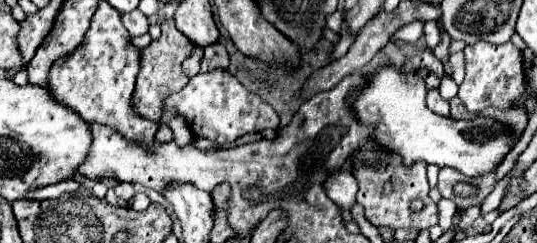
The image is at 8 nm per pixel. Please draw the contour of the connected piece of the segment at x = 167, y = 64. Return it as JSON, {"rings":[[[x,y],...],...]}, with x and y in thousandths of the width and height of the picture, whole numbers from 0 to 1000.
{"rings":[[[300,82],[300,148],[292,165],[285,165],[274,198],[263,206],[259,222],[259,305],[255,305],[255,346],[251,346],[251,379],[248,379],[248,453],[251,469],[259,469],[263,486],[274,486],[281,502],[296,502],[300,469],[304,469],[304,412],[337,370],[352,321],[348,305],[337,288],[341,247],[356,222],[359,206],[359,173],[352,156],[345,156],[330,107],[326,82]]]}

